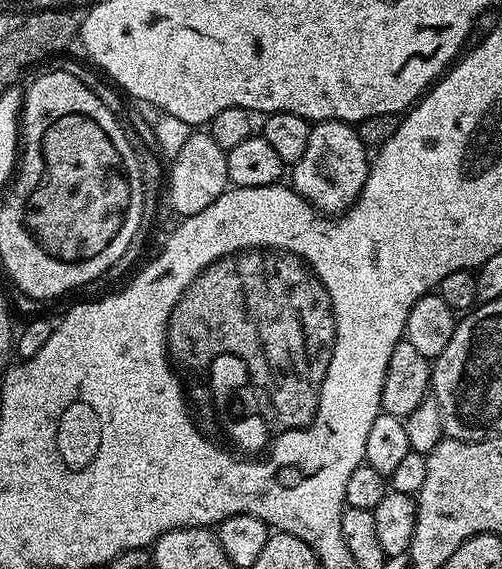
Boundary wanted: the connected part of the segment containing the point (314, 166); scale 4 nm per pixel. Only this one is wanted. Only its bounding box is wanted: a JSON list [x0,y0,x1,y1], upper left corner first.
[289,120,369,218]

